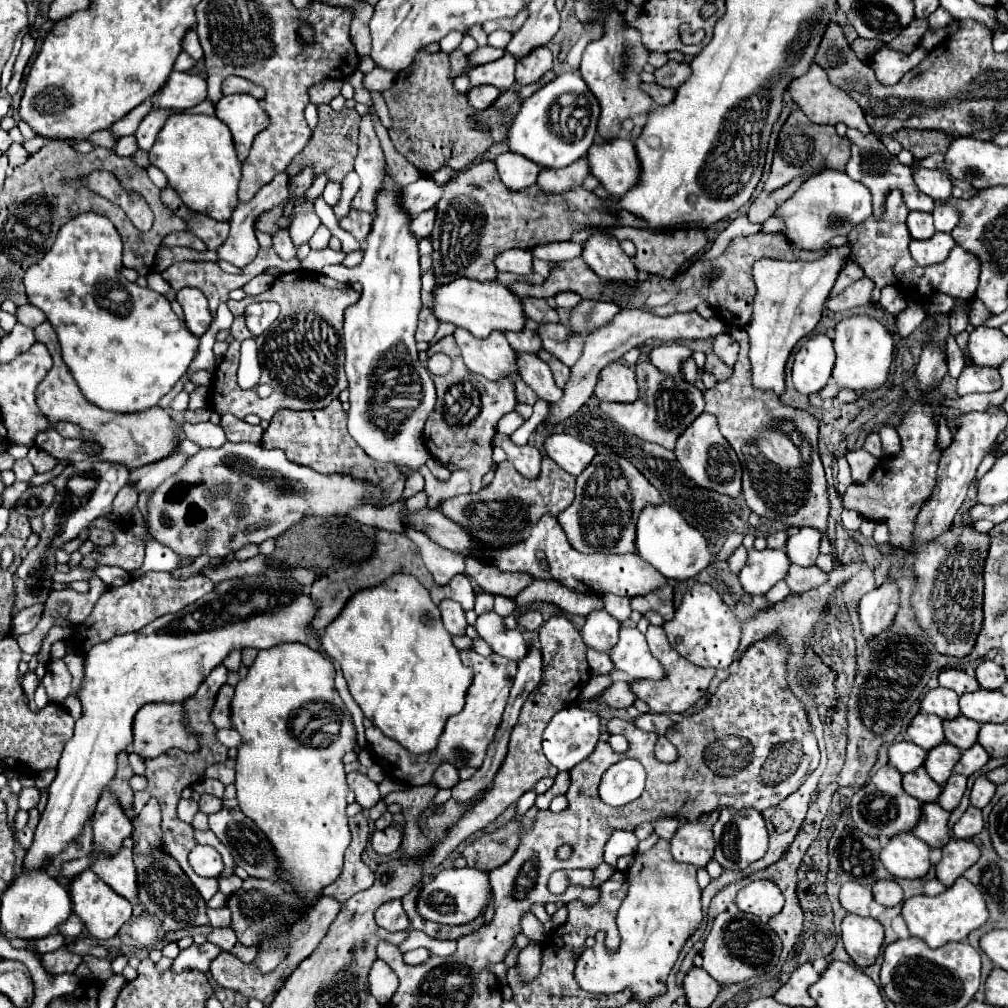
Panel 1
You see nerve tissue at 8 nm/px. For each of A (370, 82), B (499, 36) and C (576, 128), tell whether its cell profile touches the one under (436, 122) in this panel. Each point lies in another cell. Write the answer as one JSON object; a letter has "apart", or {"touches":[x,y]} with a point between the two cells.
{"A":{"touches":[392,84]},"B":"apart","C":{"touches":[513,121]}}

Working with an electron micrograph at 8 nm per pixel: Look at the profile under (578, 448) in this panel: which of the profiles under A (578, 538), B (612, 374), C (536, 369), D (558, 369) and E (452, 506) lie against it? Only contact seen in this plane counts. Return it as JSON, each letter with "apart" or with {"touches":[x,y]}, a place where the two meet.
{"A":{"touches":[586,466]},"B":"apart","C":"apart","D":"apart","E":{"touches":[559,465]}}

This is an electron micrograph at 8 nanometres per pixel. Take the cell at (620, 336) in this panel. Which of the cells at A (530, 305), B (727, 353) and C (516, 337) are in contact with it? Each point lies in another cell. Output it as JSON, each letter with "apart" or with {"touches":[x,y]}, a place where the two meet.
{"A":"apart","B":{"touches":[720,334]},"C":"apart"}

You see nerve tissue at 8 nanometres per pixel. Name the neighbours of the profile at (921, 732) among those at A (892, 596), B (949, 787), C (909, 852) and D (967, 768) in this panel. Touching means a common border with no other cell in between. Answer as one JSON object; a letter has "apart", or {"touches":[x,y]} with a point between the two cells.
{"A":"apart","B":"apart","C":"apart","D":"apart"}

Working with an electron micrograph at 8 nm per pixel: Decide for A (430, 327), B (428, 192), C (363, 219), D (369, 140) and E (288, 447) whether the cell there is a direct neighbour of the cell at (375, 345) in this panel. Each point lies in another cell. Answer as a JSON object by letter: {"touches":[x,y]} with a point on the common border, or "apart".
{"A":{"touches":[416,325]},"B":{"touches":[404,205]},"C":{"touches":[370,229]},"D":{"touches":[379,190]},"E":{"touches":[364,450]}}

